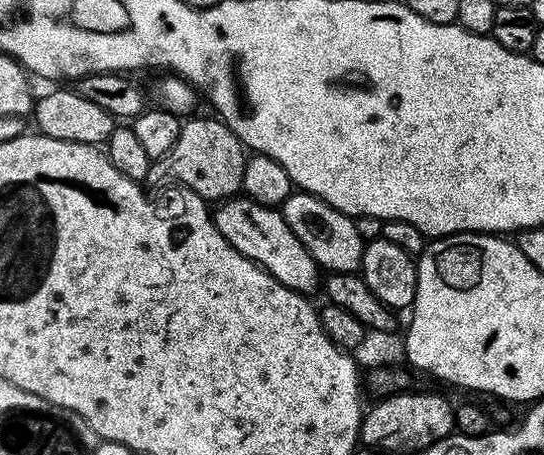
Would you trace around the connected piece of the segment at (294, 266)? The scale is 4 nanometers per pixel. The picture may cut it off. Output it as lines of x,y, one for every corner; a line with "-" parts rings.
238,195
229,198
228,201
220,202
214,209
217,210
212,210
211,216
217,225
217,230
223,235
223,239
227,243
231,243
231,247
235,251
241,253
242,257
246,257
252,264
260,266
266,273
270,273
276,281
283,283
283,287
287,287
291,291
306,295
313,295
316,289
318,292
319,266
317,261
307,251
307,247
303,247
303,243
299,243
295,231
291,231
291,227
287,227
287,219
283,219
280,208
260,205
249,196

